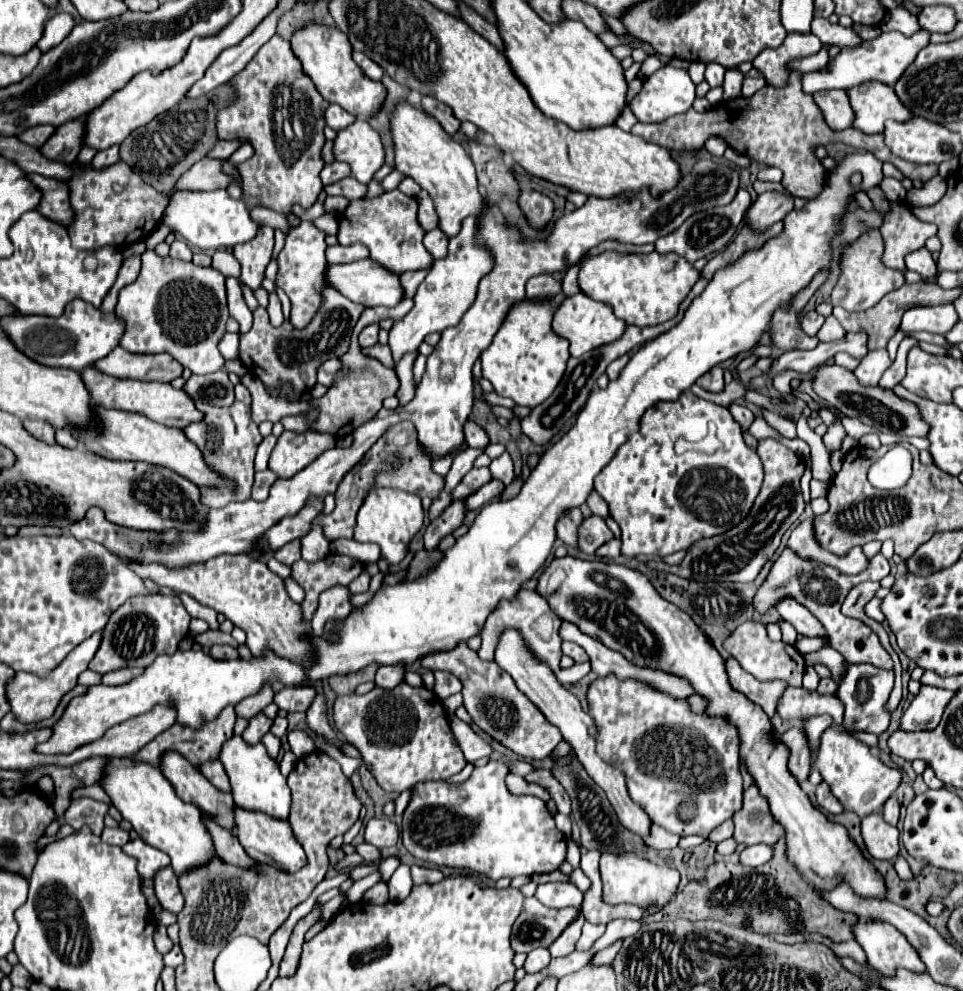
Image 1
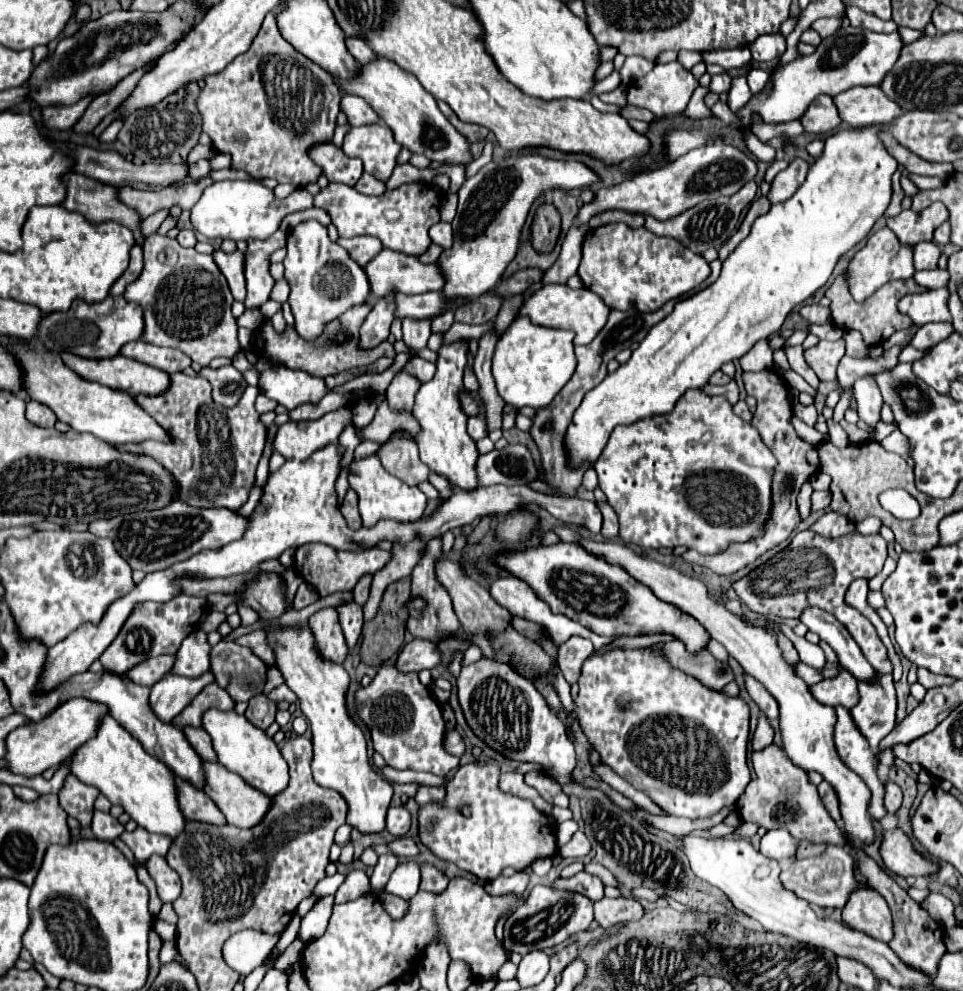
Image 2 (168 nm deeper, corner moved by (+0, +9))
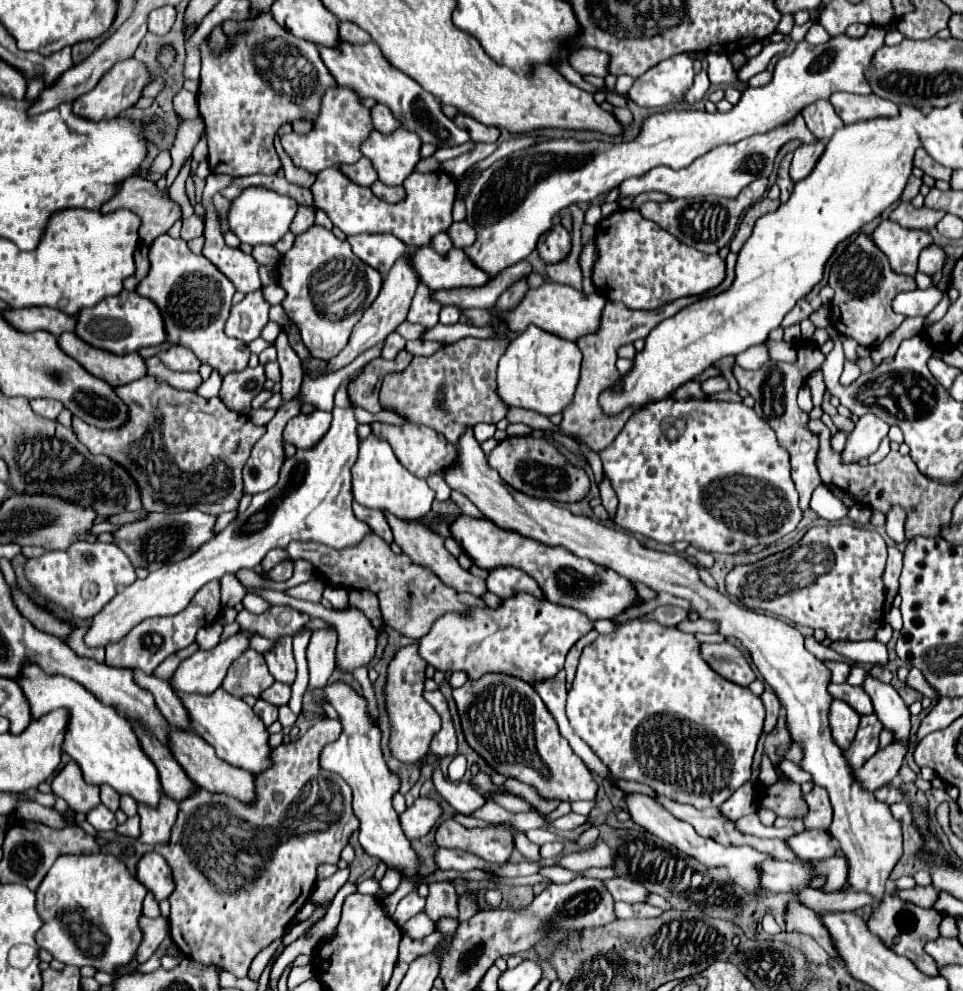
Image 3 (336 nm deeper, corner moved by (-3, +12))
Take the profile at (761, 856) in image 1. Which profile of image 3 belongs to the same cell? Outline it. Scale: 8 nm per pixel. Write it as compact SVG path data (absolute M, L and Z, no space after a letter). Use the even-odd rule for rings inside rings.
M811 829L811 831L801 831L795 837L787 839L789 847L797 853L801 859L811 859L811 861L823 861L829 859L837 853L839 845L833 845L833 835L825 829Z

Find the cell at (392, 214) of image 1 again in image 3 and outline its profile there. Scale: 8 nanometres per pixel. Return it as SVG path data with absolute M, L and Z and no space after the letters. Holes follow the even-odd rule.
M325 169L321 175L317 175L311 191L315 197L317 209L325 211L327 217L333 221L335 227L339 227L345 235L359 235L359 233L391 233L399 237L407 247L423 247L429 245L431 239L449 229L451 209L455 203L453 191L457 189L457 179L447 175L445 171L429 171L419 173L415 171L405 179L403 183L407 197L405 203L385 203L373 195L369 187L361 187L357 183L351 183L339 169Z

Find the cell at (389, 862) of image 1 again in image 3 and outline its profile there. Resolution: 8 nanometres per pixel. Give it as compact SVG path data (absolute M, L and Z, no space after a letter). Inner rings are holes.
M387 871L385 873L385 877L381 879L381 889L379 889L379 897L381 897L381 901L387 897L387 895L391 895L397 887L399 887L399 883L401 883L401 875L397 875L397 871Z

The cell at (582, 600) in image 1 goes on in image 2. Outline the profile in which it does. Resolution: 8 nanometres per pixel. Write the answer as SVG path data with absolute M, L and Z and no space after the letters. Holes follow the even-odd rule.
M558 542L554 546L506 552L496 556L496 562L510 570L514 576L522 578L532 590L536 590L538 598L548 602L554 612L580 622L600 636L614 638L670 634L680 640L692 654L706 650L710 642L710 634L696 622L696 618L678 610L670 602L660 602L648 586L642 586L642 582L626 574L622 566L610 564L606 558L590 554L576 542Z

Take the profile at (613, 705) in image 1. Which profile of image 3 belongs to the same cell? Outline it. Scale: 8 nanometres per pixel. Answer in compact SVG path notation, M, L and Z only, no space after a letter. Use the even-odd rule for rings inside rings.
M629 619L629 621L621 623L613 633L599 635L591 645L587 645L583 649L579 667L577 667L577 675L575 675L575 681L571 685L569 699L567 699L567 717L569 717L575 733L593 749L593 753L609 767L609 771L617 779L645 783L645 785L653 787L659 795L663 795L671 801L689 803L697 809L705 809L705 807L719 807L721 803L725 803L751 777L751 763L753 763L755 747L763 733L765 707L763 707L761 699L749 691L749 687L735 685L709 667L709 663L701 657L701 643L695 639L695 635L683 633L677 627L659 625L657 621Z

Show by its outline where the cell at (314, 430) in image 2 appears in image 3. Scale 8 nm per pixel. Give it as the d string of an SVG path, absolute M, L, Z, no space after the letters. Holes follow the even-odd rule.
M319 409L309 415L301 413L289 419L283 431L283 439L285 443L293 443L297 449L309 449L321 441L321 437L329 431L329 427L331 427L331 413Z

